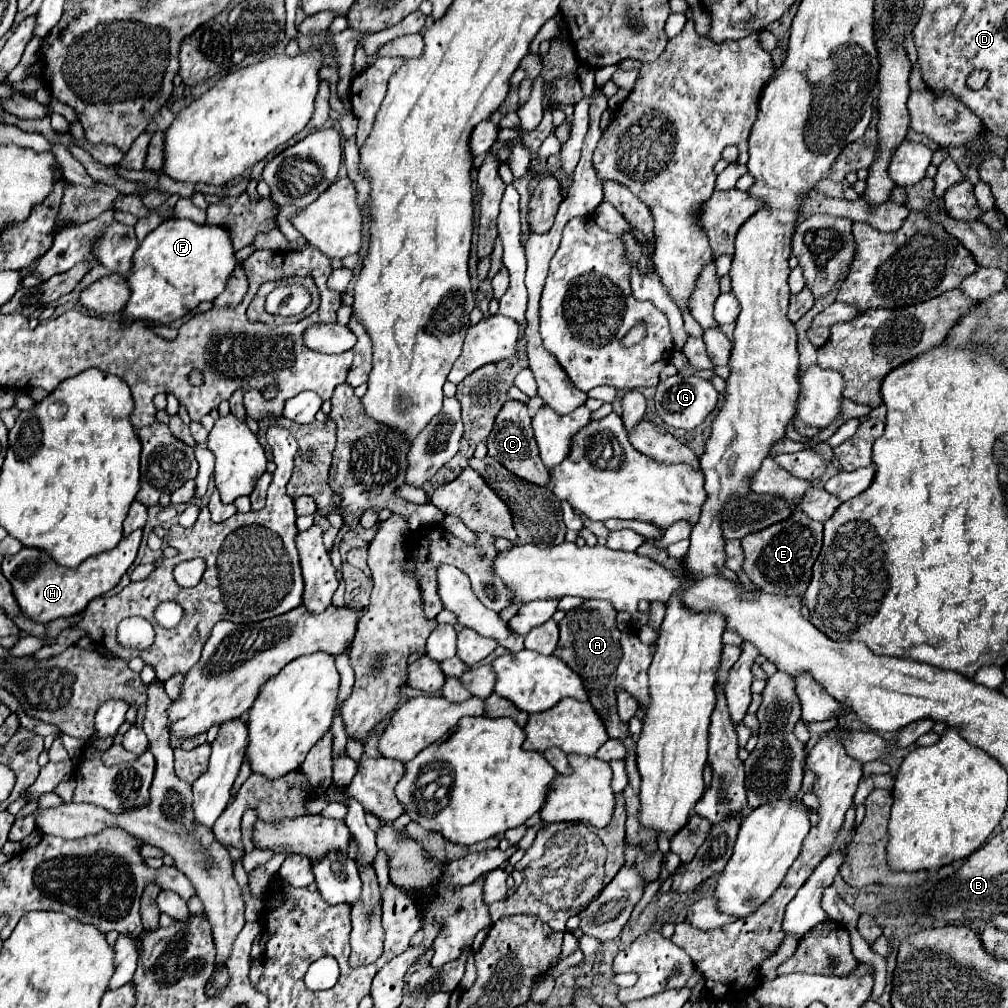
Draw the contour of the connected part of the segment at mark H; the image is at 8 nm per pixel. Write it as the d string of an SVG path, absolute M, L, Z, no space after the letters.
M133 531L131 537L121 539L115 549L89 557L77 569L65 569L57 563L47 561L47 553L41 553L39 549L21 549L15 555L3 557L1 571L13 587L13 597L21 607L21 613L31 621L49 623L59 617L71 617L75 613L81 613L89 605L89 601L113 589L119 583L121 575L135 561L139 543L141 531Z

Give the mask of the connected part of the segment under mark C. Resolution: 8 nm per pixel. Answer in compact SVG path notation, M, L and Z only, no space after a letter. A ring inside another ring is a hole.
M507 401L495 421L495 427L487 439L489 457L497 459L505 469L515 473L517 477L535 483L535 485L547 485L549 483L549 469L543 465L537 449L537 441L533 437L531 417L527 413L527 405L521 401Z

